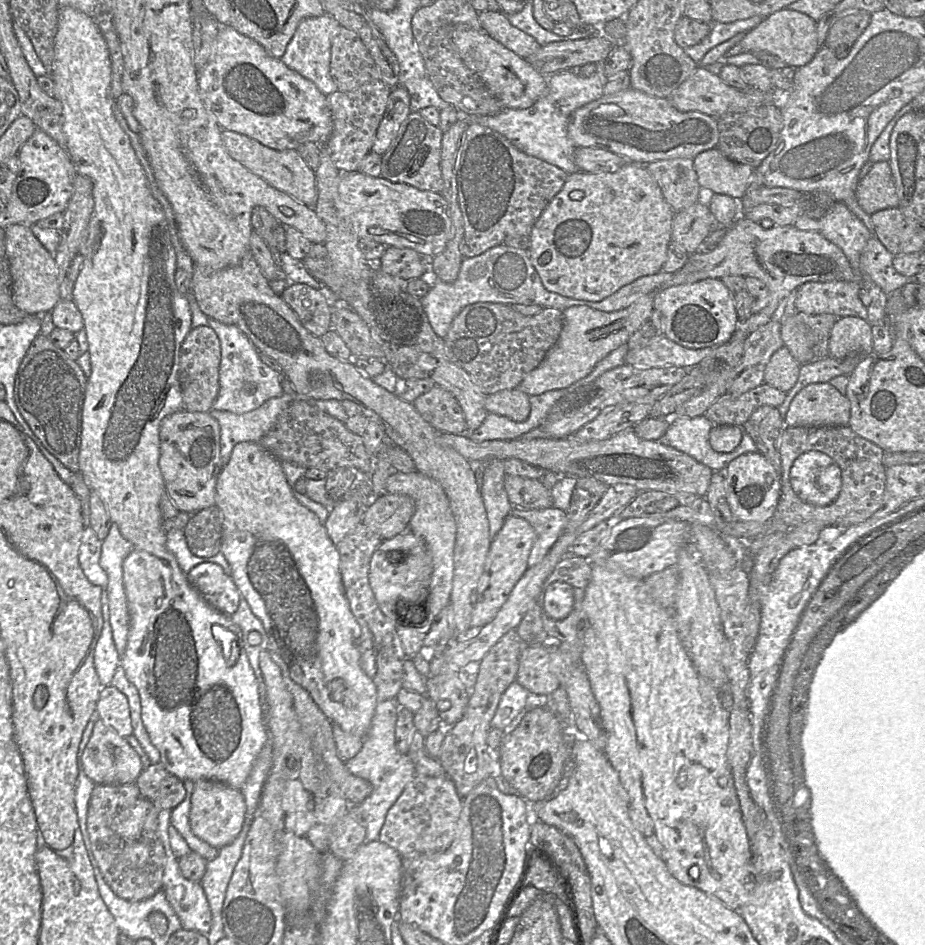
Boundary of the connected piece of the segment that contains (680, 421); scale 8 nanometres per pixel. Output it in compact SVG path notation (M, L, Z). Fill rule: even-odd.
M705 415L696 417L673 416L665 434L658 440L683 452L713 471L723 471L738 456L758 451L755 442L742 428L739 445L730 452L717 452L710 443L710 431L717 424Z

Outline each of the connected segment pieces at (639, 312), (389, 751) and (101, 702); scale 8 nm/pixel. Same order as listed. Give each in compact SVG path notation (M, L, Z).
M656 292L640 297L625 309L615 312L604 312L588 306L572 306L563 310L563 328L557 342L550 348L541 364L529 372L519 383L517 388L526 394L541 394L553 389L567 388L585 378L610 352L627 343L631 335L637 331L654 311Z
M388 699L378 703L370 727L363 738L360 751L346 761L348 771L369 781L372 785L371 794L361 803L354 805L353 816L365 827L364 843L379 839L387 813L395 804L406 785L417 775L415 766L407 754L401 754L395 745L395 726L400 706L396 699Z
M112 685L101 688L96 712L103 723L125 738L133 735L127 697Z

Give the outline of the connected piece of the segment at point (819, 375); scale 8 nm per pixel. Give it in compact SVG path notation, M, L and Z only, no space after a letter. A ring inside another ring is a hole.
M831 356L801 365L796 384L786 393L784 402L777 408L781 416L785 419L793 398L807 385L829 382L840 393L846 395L849 381L849 375L844 374L842 360Z

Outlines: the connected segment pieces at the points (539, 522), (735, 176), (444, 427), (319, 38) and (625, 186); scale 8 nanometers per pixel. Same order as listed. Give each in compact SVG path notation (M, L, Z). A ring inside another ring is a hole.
M513 507L512 514L524 518L536 532L536 540L528 559L528 568L533 567L543 560L563 533L567 525L567 511L556 507L545 509Z
M717 148L701 152L693 161L702 189L737 199L745 196L754 168L728 159Z
M434 385L431 390L420 395L413 406L436 431L461 435L468 426L457 399L446 389Z
M328 13L302 20L280 58L288 68L313 82L324 95L338 91L330 75L330 58L332 40L340 27L340 23Z
M628 161L615 172L593 173L577 171L573 174L569 174L561 191L550 201L539 219L536 221L530 234L530 247L528 251L532 264L540 275L544 287L548 291L572 299L599 302L643 276L656 274L662 271L662 267L667 259L668 247L671 242L675 214L675 211L665 200L657 182L644 164Z

